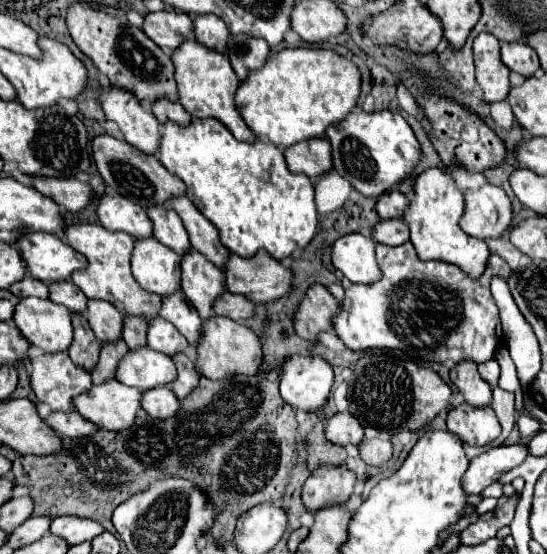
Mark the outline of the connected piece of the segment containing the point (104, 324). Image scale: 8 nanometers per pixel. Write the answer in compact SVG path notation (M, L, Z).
M87 300L87 310L87 320L97 340L115 342L121 338L123 316L117 312L117 308L113 308L113 304L105 300Z

